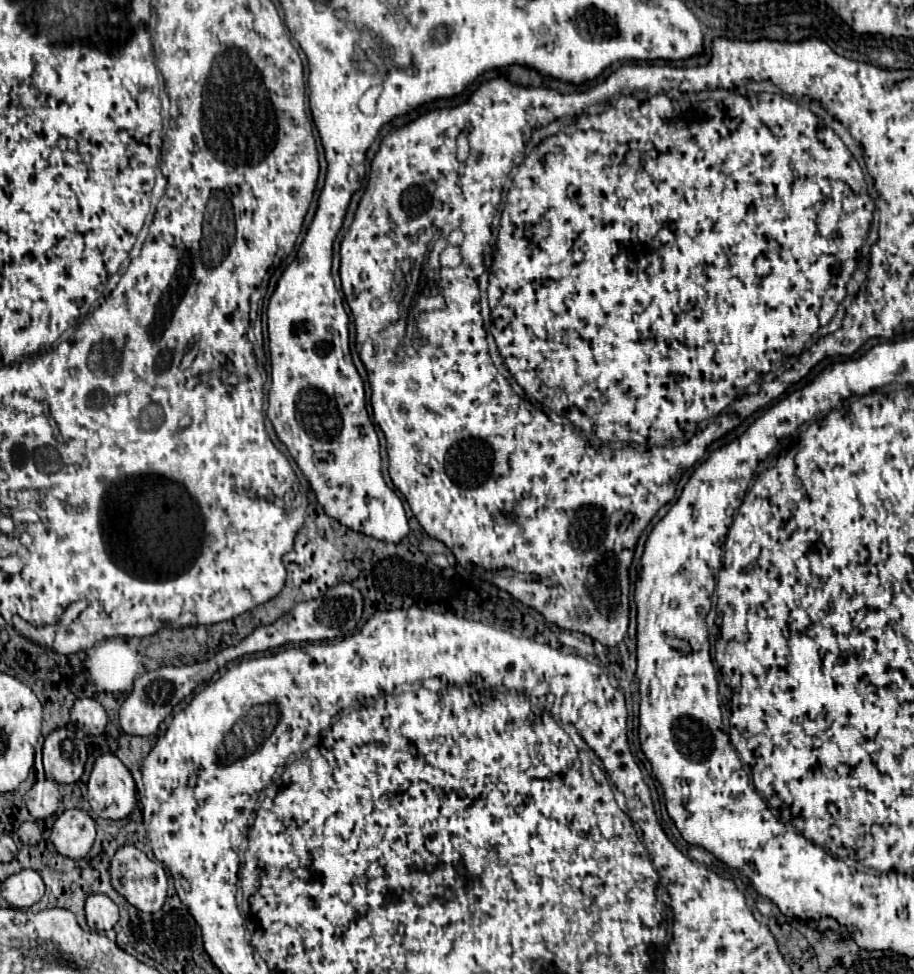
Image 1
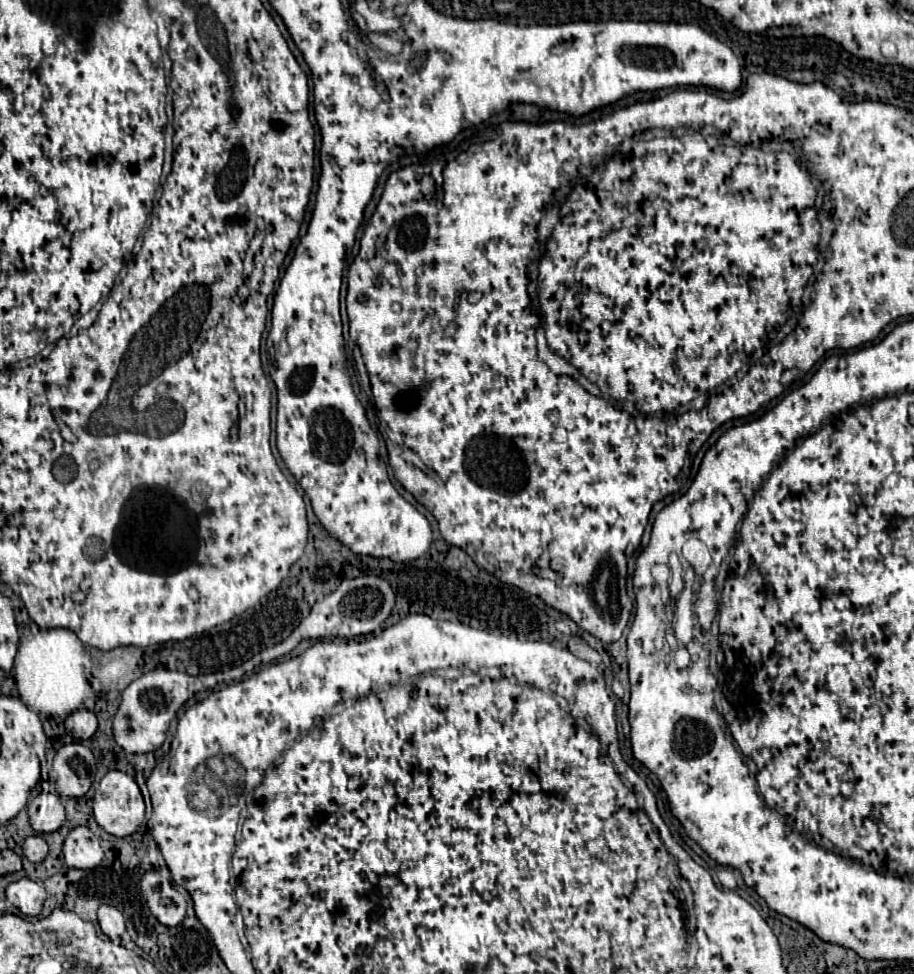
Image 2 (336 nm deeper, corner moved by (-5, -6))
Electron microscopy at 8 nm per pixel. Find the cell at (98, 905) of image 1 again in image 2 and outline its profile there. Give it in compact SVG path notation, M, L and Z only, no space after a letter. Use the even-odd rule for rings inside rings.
M101 905L99 907L99 925L101 931L109 937L109 939L117 939L125 933L125 919L121 915L121 911L117 911L111 905Z

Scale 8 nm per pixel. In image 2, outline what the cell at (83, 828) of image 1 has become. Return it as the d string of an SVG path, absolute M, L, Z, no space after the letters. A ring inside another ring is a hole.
M75 827L63 843L63 855L73 869L93 869L103 859L101 839L89 827Z

